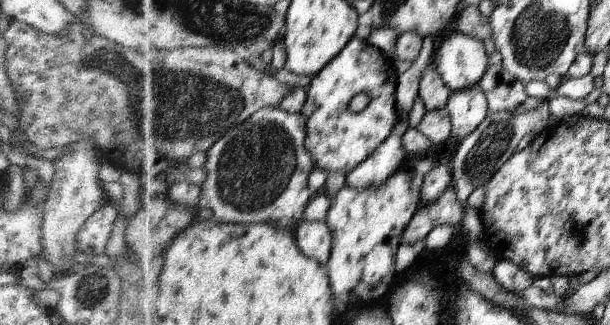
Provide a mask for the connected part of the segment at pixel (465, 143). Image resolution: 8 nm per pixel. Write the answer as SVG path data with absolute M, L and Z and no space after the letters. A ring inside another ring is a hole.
M543 99L533 110L527 112L491 112L488 110L485 119L471 134L467 134L460 141L459 148L453 156L453 162L450 164L451 170L451 187L455 190L457 199L465 202L469 196L481 186L493 178L501 169L501 166L516 153L516 148L523 137L535 131L541 134L547 128L548 120L551 115L549 112L549 100Z

